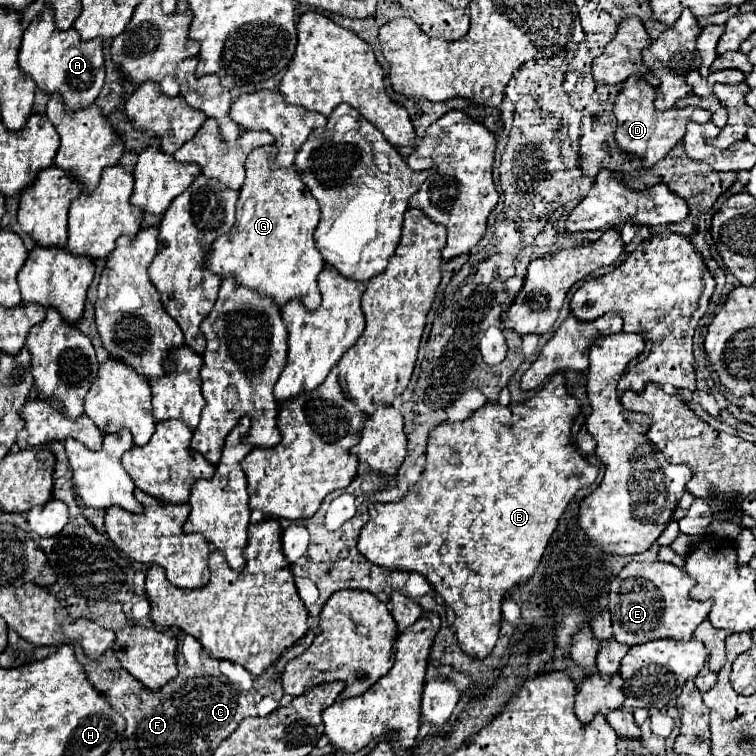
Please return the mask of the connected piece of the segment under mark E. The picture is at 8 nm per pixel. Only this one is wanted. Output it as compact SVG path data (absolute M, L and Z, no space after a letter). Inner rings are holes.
M631 562L619 578L611 582L609 612L613 618L613 636L623 644L645 644L647 640L673 638L691 640L693 630L709 616L711 602L695 602L689 598L695 580L679 566L655 562Z

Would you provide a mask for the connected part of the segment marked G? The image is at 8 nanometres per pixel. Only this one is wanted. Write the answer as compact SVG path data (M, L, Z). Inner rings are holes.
M273 144L255 148L247 156L247 178L237 200L237 222L227 234L213 242L211 252L207 252L205 268L217 272L221 278L235 274L241 286L271 296L277 306L299 298L303 306L315 310L321 300L317 276L325 266L313 244L319 204L301 182L297 166L275 170L271 168L271 156L277 156L277 146Z

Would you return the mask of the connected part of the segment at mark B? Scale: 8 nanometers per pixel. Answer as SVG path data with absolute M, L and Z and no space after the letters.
M555 374L543 390L539 390L535 396L531 396L525 402L511 402L509 406L501 406L497 402L487 402L483 408L479 408L471 418L463 420L463 422L443 422L439 424L431 436L429 436L429 444L427 444L427 462L423 468L421 478L413 484L413 488L399 500L393 504L369 504L369 522L363 526L357 548L359 552L371 560L373 564L379 564L383 568L403 568L407 572L419 572L423 574L429 584L435 588L437 594L441 594L441 598L445 600L447 606L451 606L455 610L455 636L461 644L461 650L469 656L475 658L485 658L499 636L499 626L501 626L501 602L503 598L515 590L519 584L527 582L531 578L531 574L535 572L535 566L539 566L541 556L549 544L549 538L553 534L553 530L559 524L561 514L565 512L569 500L577 494L577 490L581 490L587 484L593 484L599 468L593 466L571 442L571 426L575 422L575 418L581 414L581 400L573 398L567 390L565 384L565 376L563 374Z

